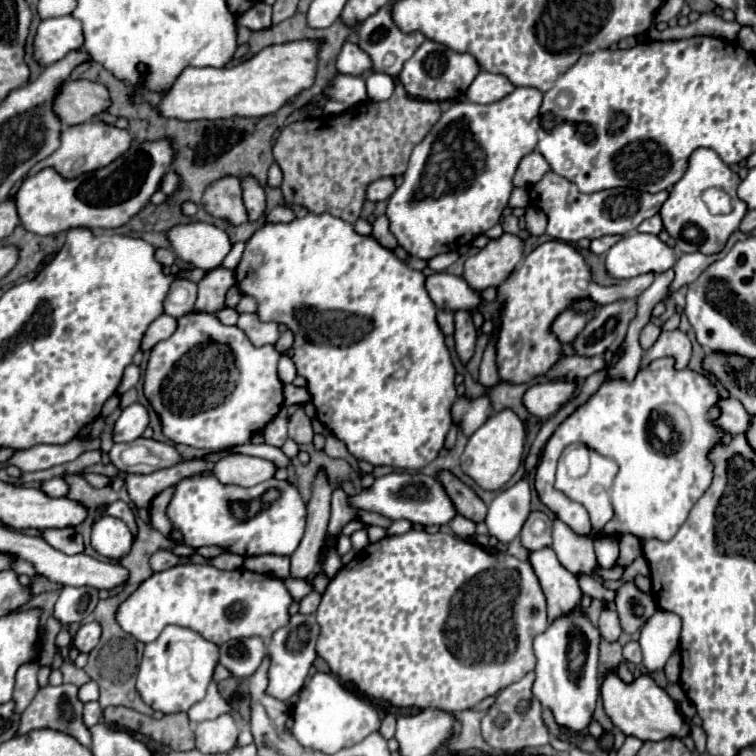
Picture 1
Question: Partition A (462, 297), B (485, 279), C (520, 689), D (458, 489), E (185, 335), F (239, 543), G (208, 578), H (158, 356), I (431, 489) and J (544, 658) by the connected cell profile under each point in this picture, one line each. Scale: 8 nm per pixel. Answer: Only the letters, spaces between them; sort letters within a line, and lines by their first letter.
A
B
C
D
E H
F
G
I
J

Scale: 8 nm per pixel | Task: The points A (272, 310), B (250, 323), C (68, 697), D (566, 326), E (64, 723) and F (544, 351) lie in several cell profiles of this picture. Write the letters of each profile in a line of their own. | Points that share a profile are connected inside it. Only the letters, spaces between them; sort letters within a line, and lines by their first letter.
A
B
C E
D
F

